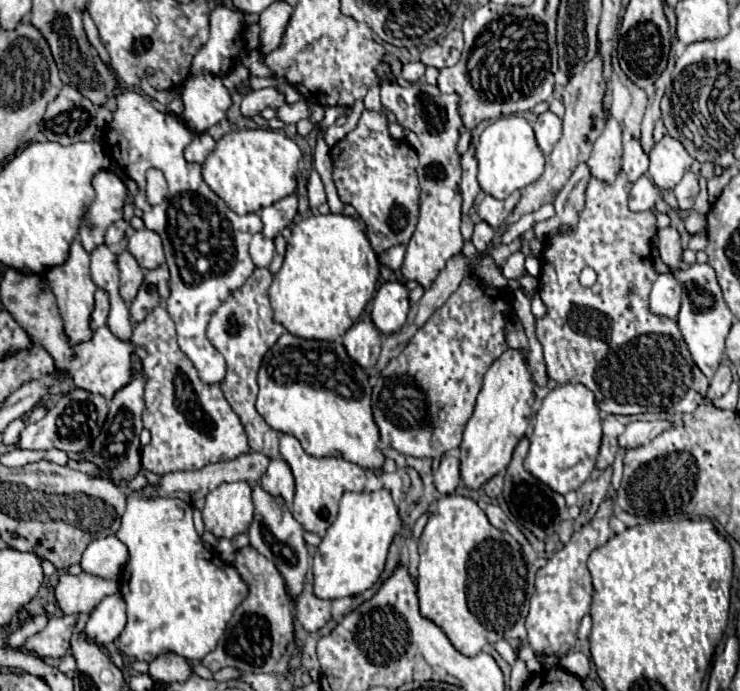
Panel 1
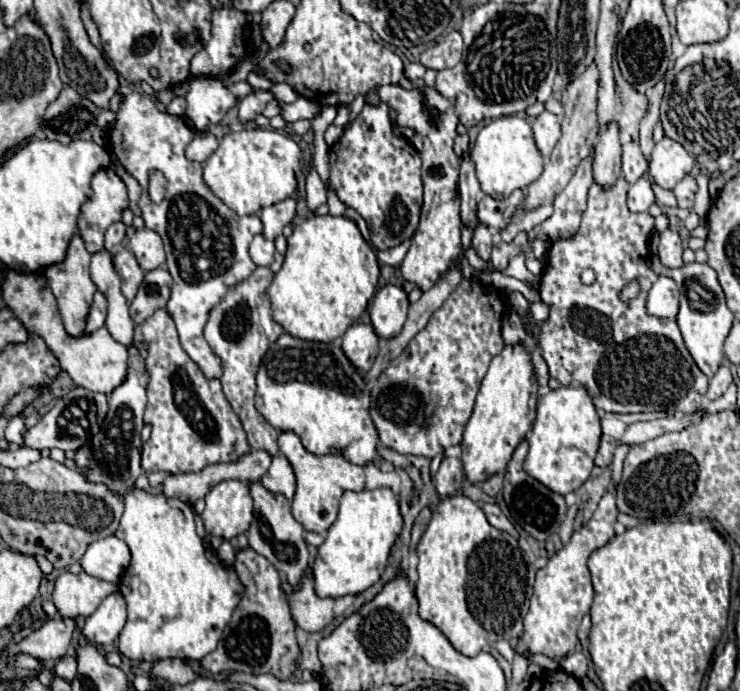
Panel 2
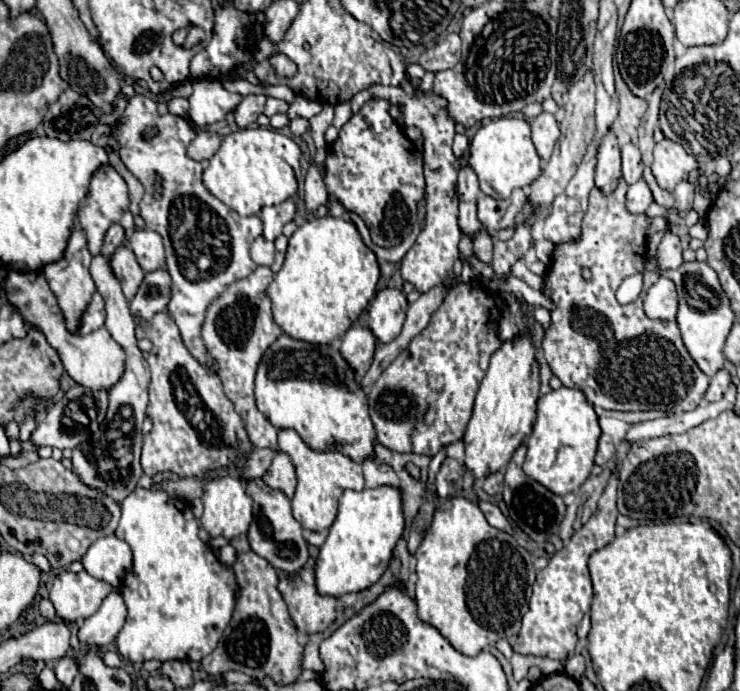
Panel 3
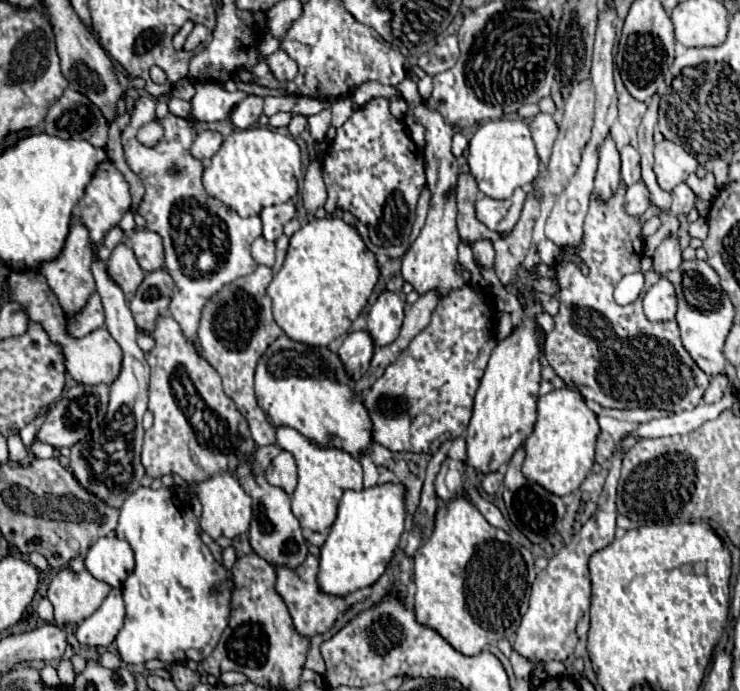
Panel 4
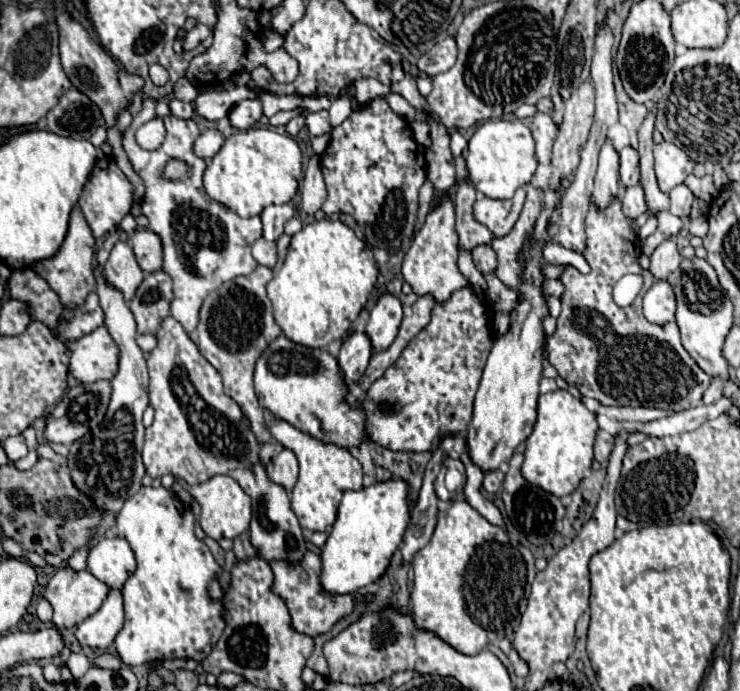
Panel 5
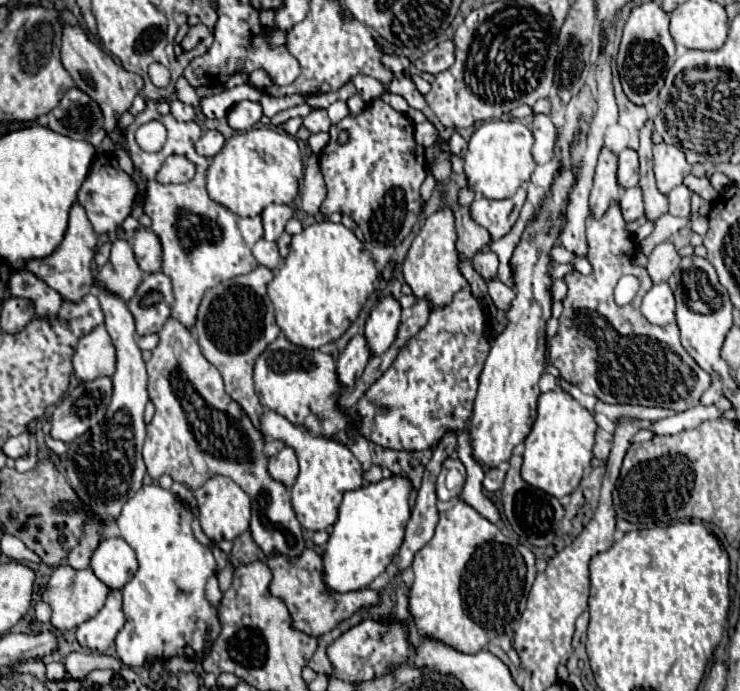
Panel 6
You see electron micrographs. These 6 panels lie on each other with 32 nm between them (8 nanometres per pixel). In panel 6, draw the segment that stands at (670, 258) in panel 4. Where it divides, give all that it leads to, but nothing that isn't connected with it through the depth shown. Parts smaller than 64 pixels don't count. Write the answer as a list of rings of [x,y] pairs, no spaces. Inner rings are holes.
[[[662,242],[648,256],[646,270],[652,278],[652,282],[660,284],[660,282],[666,282],[672,276],[678,262],[680,262],[680,256],[678,256],[674,244],[672,242]]]

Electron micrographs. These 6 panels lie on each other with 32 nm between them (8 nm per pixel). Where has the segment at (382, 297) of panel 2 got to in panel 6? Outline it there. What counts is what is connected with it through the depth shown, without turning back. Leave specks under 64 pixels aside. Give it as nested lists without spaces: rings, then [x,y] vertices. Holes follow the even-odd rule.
[[[384,296],[370,312],[370,318],[366,320],[364,328],[364,338],[374,356],[384,354],[392,346],[400,326],[400,312],[402,308],[392,296]]]

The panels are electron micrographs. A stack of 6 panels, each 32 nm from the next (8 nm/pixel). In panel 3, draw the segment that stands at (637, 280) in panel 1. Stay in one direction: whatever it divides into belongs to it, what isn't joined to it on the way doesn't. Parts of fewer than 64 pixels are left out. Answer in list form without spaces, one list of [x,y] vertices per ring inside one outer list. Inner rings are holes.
[[[620,180],[618,188],[608,196],[594,188],[590,192],[590,206],[584,216],[580,240],[556,246],[546,278],[546,294],[556,302],[556,310],[552,312],[552,326],[542,340],[544,358],[564,386],[572,384],[580,388],[592,404],[604,410],[692,410],[704,398],[708,376],[684,348],[676,322],[650,320],[644,314],[642,300],[646,288],[660,276],[642,268],[650,220],[644,214],[636,216],[626,210],[626,190],[628,184],[624,184],[624,180]],[[582,268],[590,268],[590,280],[582,278]],[[638,272],[644,276],[644,290],[638,300],[628,306],[618,304],[614,296],[616,288],[626,276]],[[622,342],[628,344],[628,350],[618,356],[616,348]]]

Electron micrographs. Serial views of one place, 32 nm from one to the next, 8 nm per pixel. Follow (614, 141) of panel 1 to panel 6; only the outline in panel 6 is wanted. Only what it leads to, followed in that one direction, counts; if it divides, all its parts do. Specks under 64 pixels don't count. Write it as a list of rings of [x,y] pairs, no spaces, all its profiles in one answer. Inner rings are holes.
[[[602,150],[598,156],[594,186],[590,192],[590,212],[594,218],[604,216],[604,212],[620,202],[620,188],[616,184],[616,156],[610,150]]]

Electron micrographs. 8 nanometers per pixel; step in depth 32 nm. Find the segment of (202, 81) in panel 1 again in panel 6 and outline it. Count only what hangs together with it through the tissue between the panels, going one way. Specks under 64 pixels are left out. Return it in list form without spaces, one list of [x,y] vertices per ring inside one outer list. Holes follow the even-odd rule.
[[[240,84],[240,86],[232,88],[232,90],[220,90],[214,96],[202,98],[200,100],[200,108],[202,108],[206,118],[224,118],[228,114],[228,110],[232,106],[236,106],[238,102],[242,102],[242,100],[258,102],[260,96],[262,96],[262,92],[256,90],[254,86]]]

